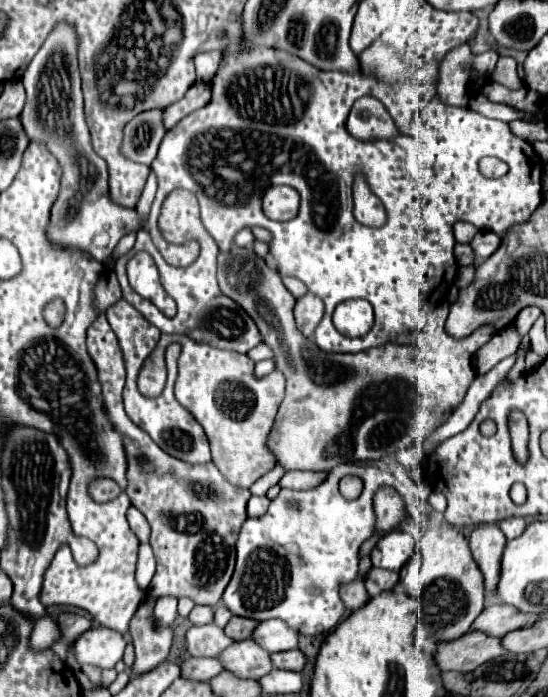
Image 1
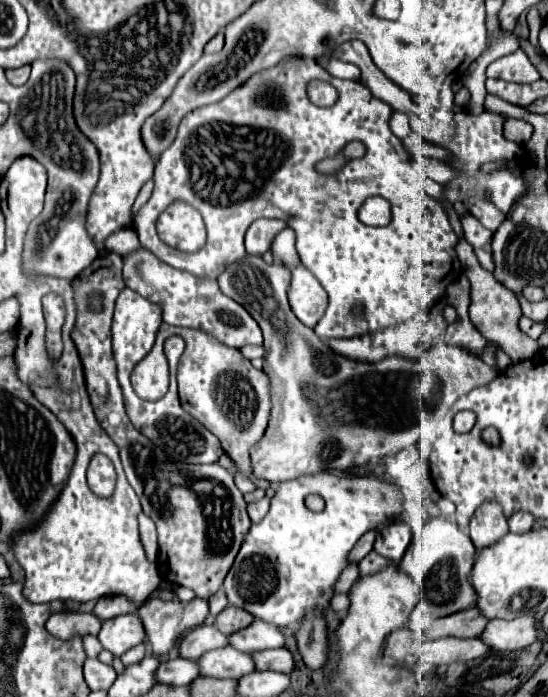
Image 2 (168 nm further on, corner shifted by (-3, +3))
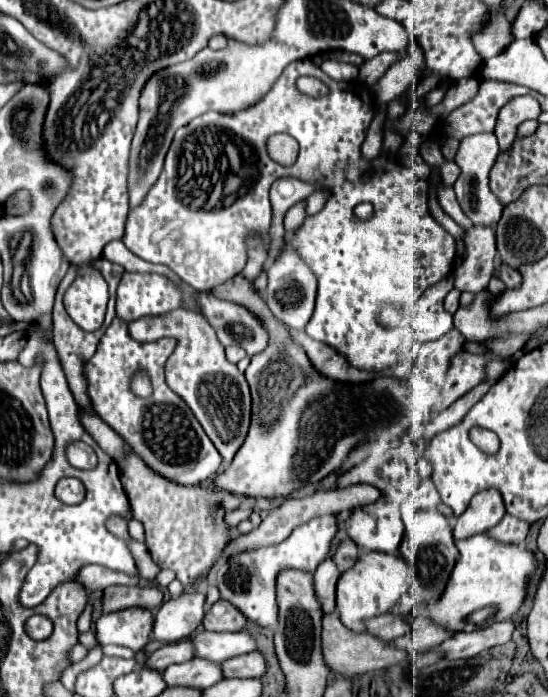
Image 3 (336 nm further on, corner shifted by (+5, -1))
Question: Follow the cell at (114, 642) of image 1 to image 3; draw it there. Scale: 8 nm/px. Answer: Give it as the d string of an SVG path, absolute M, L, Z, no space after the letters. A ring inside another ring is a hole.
M123 608L97 620L97 642L117 644L139 652L147 646L153 630L153 614L147 608Z

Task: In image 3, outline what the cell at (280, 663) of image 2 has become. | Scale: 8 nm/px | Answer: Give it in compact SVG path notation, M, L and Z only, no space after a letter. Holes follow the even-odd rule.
M249 652L221 662L223 678L259 678L265 668L265 658L259 652Z

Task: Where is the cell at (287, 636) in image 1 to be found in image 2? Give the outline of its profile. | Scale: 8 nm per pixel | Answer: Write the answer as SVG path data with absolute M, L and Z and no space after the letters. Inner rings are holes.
M255 620L251 626L243 628L243 632L231 634L229 642L231 646L241 648L243 652L259 652L267 648L285 646L285 636L279 626L265 620Z

